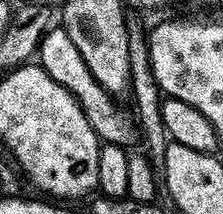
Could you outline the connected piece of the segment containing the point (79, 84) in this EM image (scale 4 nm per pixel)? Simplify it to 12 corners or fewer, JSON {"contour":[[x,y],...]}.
{"contour":[[64,28],[38,64],[82,107],[101,142],[129,144],[133,118],[90,75]]}

